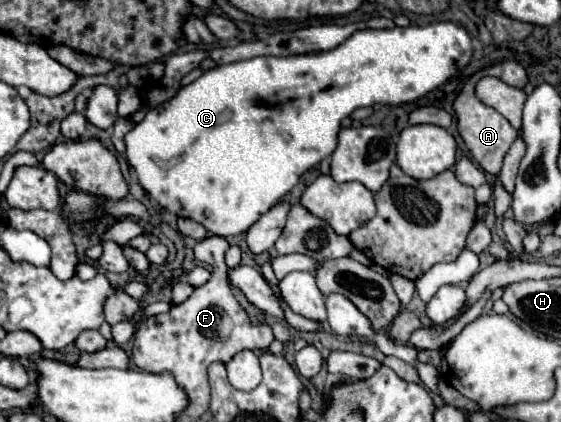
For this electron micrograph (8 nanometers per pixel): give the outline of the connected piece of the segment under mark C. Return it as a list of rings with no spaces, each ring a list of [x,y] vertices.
[[[432,22],[426,26],[406,26],[406,28],[392,28],[392,30],[358,30],[350,38],[346,38],[340,46],[328,50],[328,52],[314,52],[314,54],[298,54],[298,56],[256,56],[250,60],[240,60],[224,66],[216,66],[212,70],[206,70],[198,80],[194,80],[188,86],[182,86],[174,98],[168,102],[150,108],[142,122],[138,122],[126,136],[126,160],[130,168],[138,174],[140,186],[146,190],[150,200],[154,200],[162,210],[186,216],[196,222],[200,222],[208,232],[216,236],[236,236],[246,232],[262,214],[266,214],[286,192],[290,192],[300,176],[316,166],[320,160],[328,158],[338,140],[340,122],[350,116],[356,108],[372,106],[372,104],[408,104],[416,102],[424,94],[432,92],[434,88],[448,82],[456,72],[460,72],[472,58],[472,38],[466,28],[454,24],[454,22]]]

